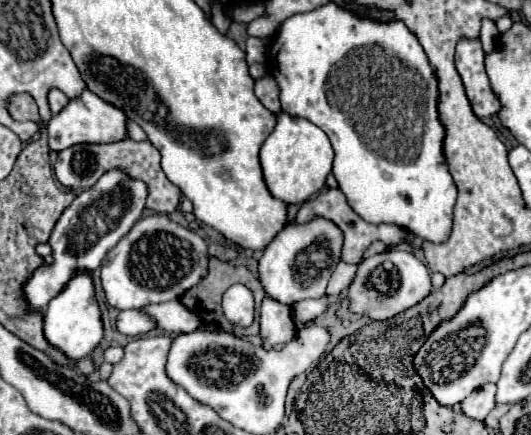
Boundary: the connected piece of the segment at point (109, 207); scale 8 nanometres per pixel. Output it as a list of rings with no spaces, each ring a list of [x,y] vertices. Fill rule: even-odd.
[[[109,171],[103,175],[103,179],[99,179],[99,183],[95,183],[95,187],[79,193],[71,207],[63,211],[51,233],[49,245],[53,247],[53,263],[49,267],[39,267],[23,287],[31,307],[45,309],[49,301],[65,287],[67,279],[75,275],[75,271],[95,271],[111,247],[115,247],[115,243],[127,235],[133,223],[141,217],[145,209],[145,197],[145,183],[133,181],[121,171]]]

